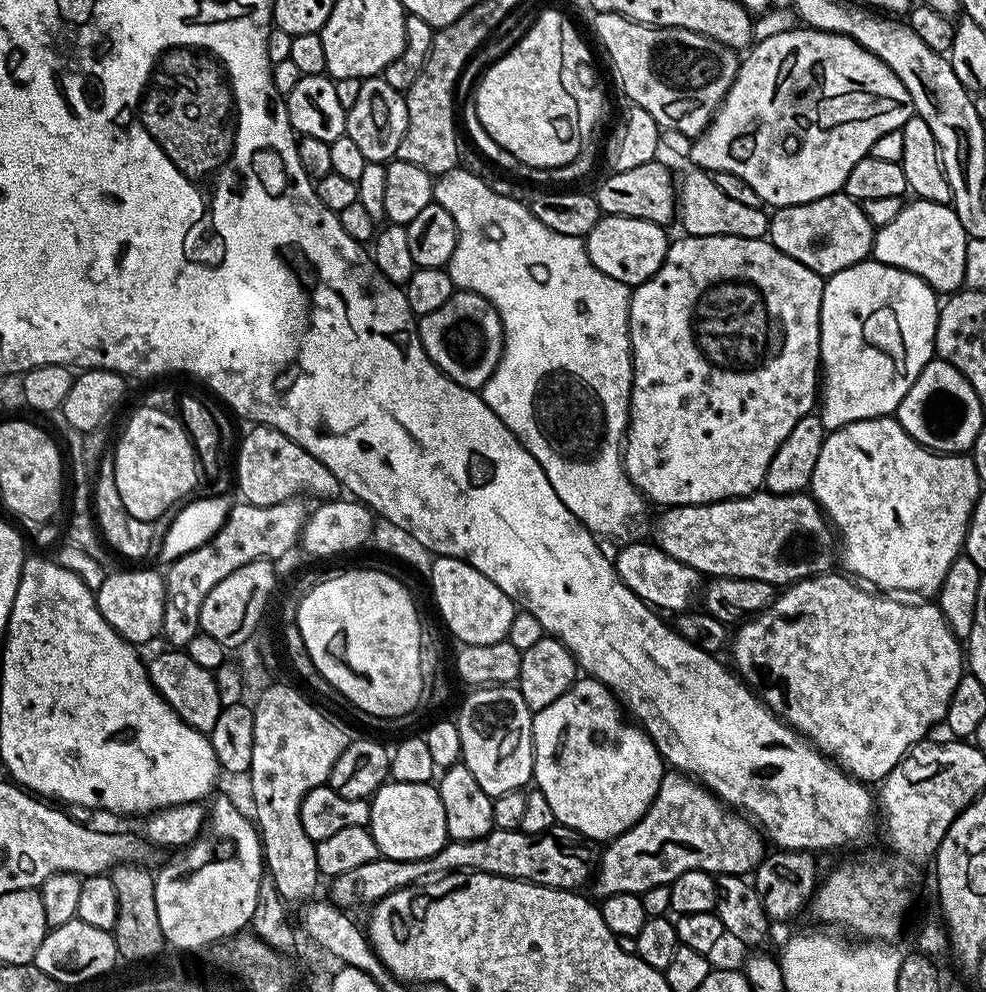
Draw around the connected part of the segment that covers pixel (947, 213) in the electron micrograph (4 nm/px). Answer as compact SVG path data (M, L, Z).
M919 198L911 202L905 203L894 222L886 222L886 226L875 229L871 259L922 278L937 294L961 291L969 238L958 222L958 214L946 204Z

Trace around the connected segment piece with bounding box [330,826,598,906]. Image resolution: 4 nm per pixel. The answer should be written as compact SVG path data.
M493 827L490 834L482 838L474 838L470 842L449 840L438 854L425 860L395 860L380 855L374 862L365 862L355 870L346 874L338 874L332 881L331 903L337 906L349 906L357 900L360 904L375 905L376 901L394 894L394 890L402 890L411 884L427 882L438 876L447 876L450 872L485 872L495 876L505 876L511 880L528 880L532 884L541 884L547 888L566 888L569 890L583 889L583 884L593 879L598 867L598 848L593 841L569 828L553 827L550 832L542 834L526 834L519 830L502 830Z

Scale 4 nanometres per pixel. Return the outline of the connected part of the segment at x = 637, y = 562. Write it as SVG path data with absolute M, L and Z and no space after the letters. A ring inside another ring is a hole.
M634 542L626 545L618 554L614 556L616 572L622 578L623 584L638 598L642 598L653 608L671 614L679 614L687 611L691 604L694 594L699 593L702 588L702 577L695 572L692 567L678 562L677 559L670 558L664 551L657 548L653 543Z

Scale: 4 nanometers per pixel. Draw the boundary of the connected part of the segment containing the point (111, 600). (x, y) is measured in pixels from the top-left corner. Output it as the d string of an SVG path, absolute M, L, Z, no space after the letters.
M132 566L129 572L109 571L102 586L95 589L96 605L105 622L134 646L148 644L161 635L164 613L164 576L144 566Z

